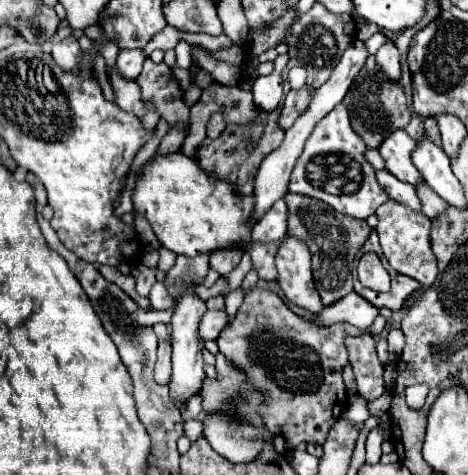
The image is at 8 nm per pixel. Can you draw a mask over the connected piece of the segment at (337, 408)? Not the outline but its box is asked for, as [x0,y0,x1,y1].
[217,288,363,450]

